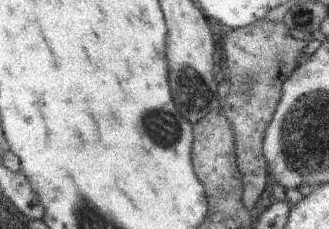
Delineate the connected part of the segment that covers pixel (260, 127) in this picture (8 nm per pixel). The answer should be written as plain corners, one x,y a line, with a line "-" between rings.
263,18
245,28
229,29
226,36
220,39
224,54
223,74
229,75
229,94
221,110
233,126
237,166
243,182
243,206
249,213
270,183
263,151
267,126
276,112
284,83
298,68
297,60
305,55
307,42
296,40
289,31
283,21
271,22

